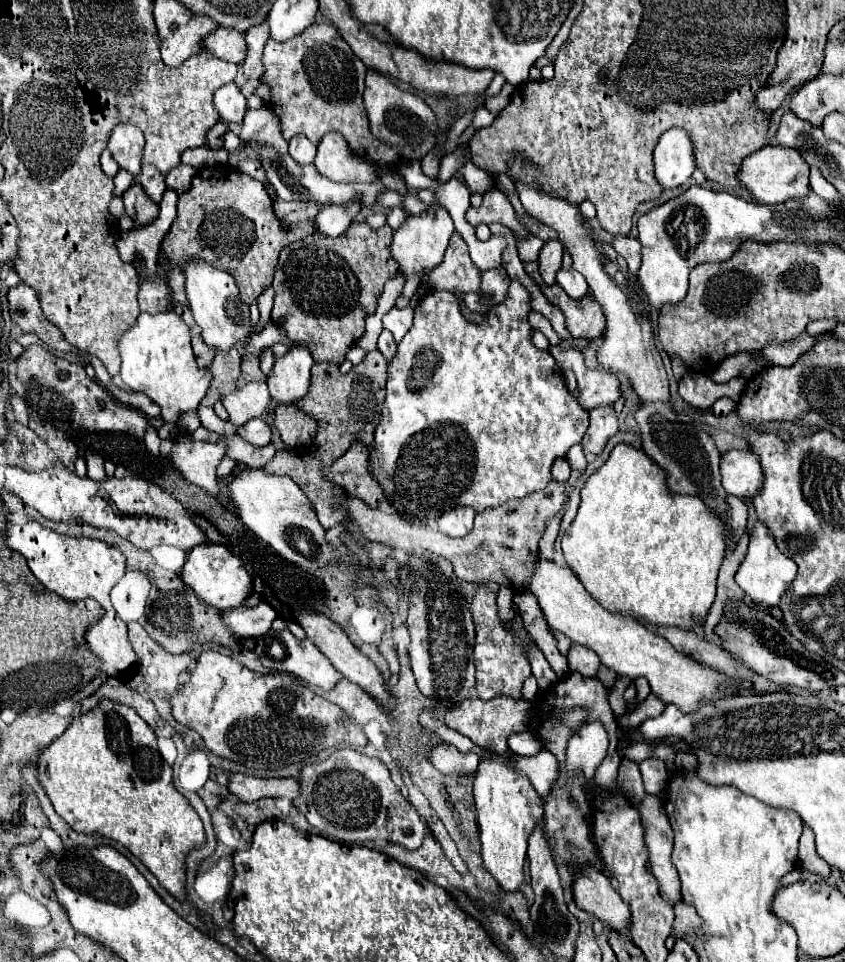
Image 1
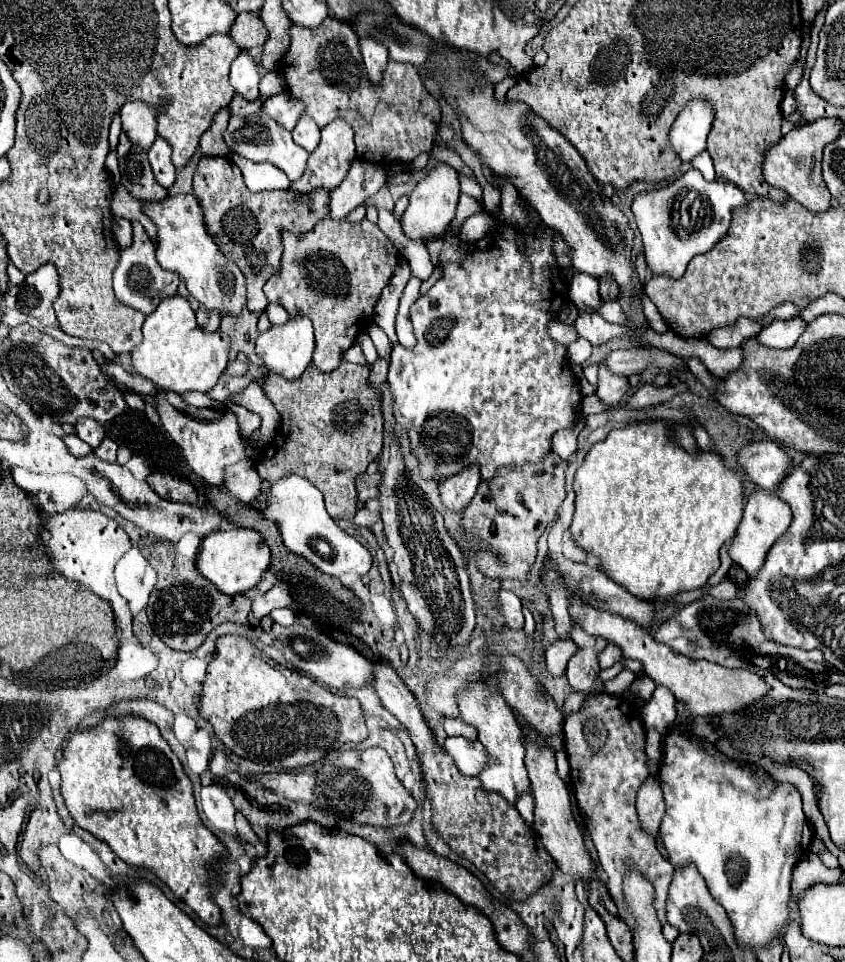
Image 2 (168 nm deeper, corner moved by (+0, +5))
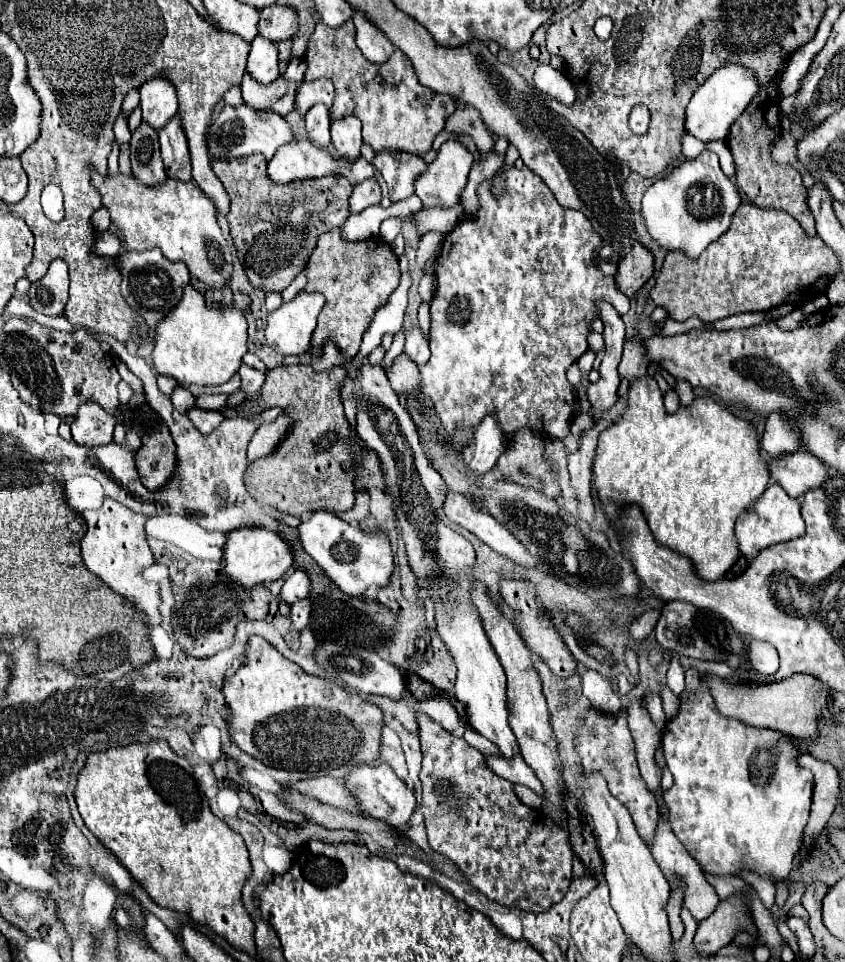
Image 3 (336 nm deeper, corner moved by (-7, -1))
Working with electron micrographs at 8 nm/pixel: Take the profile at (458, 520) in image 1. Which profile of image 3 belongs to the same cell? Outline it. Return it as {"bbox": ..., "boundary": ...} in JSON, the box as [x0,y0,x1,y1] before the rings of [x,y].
{"bbox":[464,415,508,475],"boundary":[[[486,415],[474,431],[472,443],[468,443],[464,449],[464,463],[476,475],[484,475],[496,465],[496,459],[506,451],[506,445],[508,439],[504,431],[500,431],[496,415]]]}

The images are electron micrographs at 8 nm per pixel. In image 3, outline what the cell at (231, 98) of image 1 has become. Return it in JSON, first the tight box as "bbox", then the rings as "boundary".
{"bbox":[246,35,280,85],"boundary":[[[256,35],[250,45],[252,45],[252,49],[248,55],[248,65],[246,65],[248,73],[264,85],[272,83],[280,75],[280,71],[278,71],[278,47],[272,41],[264,39],[262,35]]]}

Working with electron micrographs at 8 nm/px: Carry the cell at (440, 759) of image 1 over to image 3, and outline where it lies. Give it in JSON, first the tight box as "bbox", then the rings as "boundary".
{"bbox":[486,755,544,797],"boundary":[[[492,755],[492,757],[486,757],[486,763],[498,777],[508,779],[510,783],[526,785],[532,791],[536,791],[536,795],[544,797],[544,787],[540,787],[540,779],[536,779],[536,773],[524,763],[520,755],[512,759],[504,759],[502,755]]]}

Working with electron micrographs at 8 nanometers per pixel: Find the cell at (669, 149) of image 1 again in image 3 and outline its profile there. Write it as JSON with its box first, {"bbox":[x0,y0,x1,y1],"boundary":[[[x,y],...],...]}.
{"bbox":[686,63,760,141],"boundary":[[[728,63],[726,67],[716,69],[702,85],[694,91],[688,107],[686,107],[686,129],[698,137],[700,141],[716,141],[728,137],[728,127],[742,115],[742,111],[748,107],[750,99],[756,97],[756,91],[760,89],[760,83],[756,79],[756,73],[752,73],[744,65]]]}

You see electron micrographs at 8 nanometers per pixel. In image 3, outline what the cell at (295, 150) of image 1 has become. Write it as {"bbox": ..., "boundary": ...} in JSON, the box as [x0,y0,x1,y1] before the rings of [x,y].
{"bbox":[306,103,330,147],"boundary":[[[316,103],[316,107],[308,109],[306,133],[308,139],[318,147],[326,147],[330,143],[330,111],[324,103]]]}

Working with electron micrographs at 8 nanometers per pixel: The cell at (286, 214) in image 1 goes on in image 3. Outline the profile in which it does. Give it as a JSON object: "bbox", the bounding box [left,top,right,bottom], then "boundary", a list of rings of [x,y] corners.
{"bbox":[332,115,362,161],"boundary":[[[352,115],[332,121],[332,143],[336,147],[338,157],[344,157],[346,161],[354,161],[360,157],[360,145],[362,145],[360,131],[362,123]]]}

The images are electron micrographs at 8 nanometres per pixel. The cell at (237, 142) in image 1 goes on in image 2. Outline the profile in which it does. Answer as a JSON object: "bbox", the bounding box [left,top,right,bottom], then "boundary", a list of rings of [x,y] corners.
{"bbox":[225,113,309,183],"boundary":[[[255,113],[255,115],[245,117],[245,119],[243,117],[231,117],[229,125],[227,125],[227,131],[225,131],[225,143],[235,153],[239,153],[241,157],[245,157],[249,161],[277,165],[289,177],[291,183],[295,183],[303,175],[307,159],[309,159],[309,153],[305,149],[301,149],[299,145],[293,143],[291,133],[287,133],[285,129],[281,129],[281,125],[277,125],[265,113]]]}

